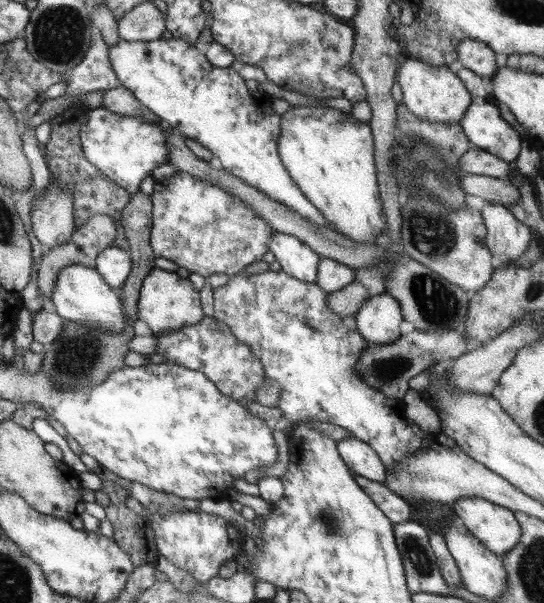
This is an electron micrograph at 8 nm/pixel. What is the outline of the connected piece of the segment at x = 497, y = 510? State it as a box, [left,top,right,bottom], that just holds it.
[450,497,522,554]

